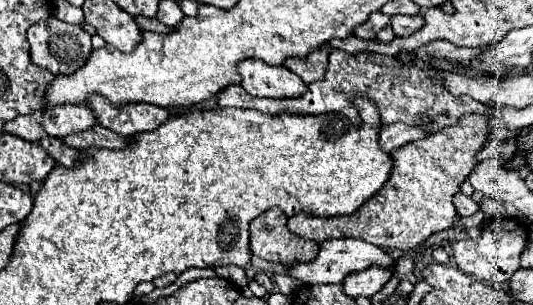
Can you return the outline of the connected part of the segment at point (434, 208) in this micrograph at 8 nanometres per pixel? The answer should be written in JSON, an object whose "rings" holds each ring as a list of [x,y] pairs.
{"rings":[[[464,115],[452,127],[398,147],[392,153],[394,167],[388,181],[356,213],[342,217],[312,217],[308,213],[300,213],[288,219],[288,229],[298,237],[312,239],[316,243],[328,241],[334,237],[334,231],[340,231],[342,237],[358,237],[382,249],[414,249],[432,233],[444,231],[454,223],[456,209],[452,205],[452,197],[474,169],[474,157],[486,143],[488,135],[490,127],[486,117]]]}

